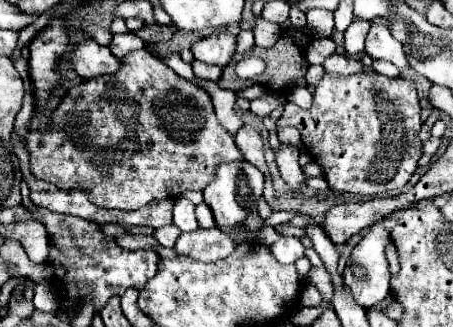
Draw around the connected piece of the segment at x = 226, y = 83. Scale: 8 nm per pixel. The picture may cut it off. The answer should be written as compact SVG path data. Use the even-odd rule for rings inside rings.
M225 67L225 69L223 69L223 75L221 75L221 79L217 81L217 85L219 85L221 89L239 91L239 89L247 87L247 81L239 79L239 77L237 77L237 73L235 73L235 69L229 69L229 67Z

